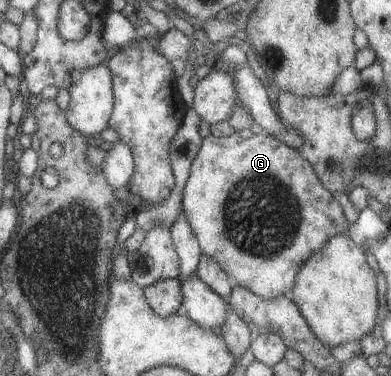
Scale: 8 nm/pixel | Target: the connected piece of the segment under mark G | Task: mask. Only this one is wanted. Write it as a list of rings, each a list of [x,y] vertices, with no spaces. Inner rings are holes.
[[[238,132],[222,138],[204,138],[183,187],[182,208],[201,253],[212,259],[233,285],[247,288],[266,300],[289,295],[302,265],[315,252],[320,252],[332,237],[346,234],[351,225],[340,203],[316,176],[312,165],[296,148],[267,133],[253,135],[250,139],[242,139]]]

